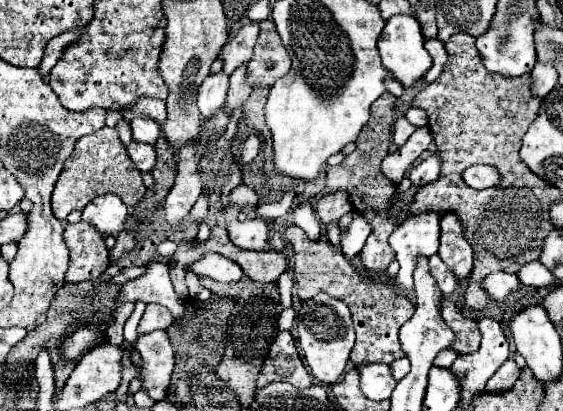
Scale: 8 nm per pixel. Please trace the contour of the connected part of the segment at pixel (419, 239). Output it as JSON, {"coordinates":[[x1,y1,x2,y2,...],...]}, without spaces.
{"coordinates":[[421,214,401,224,389,238,391,248,397,254,399,272,395,288,401,294,413,292,413,272,421,256,431,256,439,248,439,214]]}

